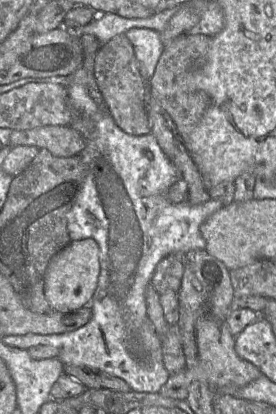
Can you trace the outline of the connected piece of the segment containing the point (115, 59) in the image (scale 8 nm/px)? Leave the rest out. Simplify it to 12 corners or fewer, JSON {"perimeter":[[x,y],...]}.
{"perimeter":[[125,34],[101,45],[104,106],[130,135],[151,133],[148,82]]}

